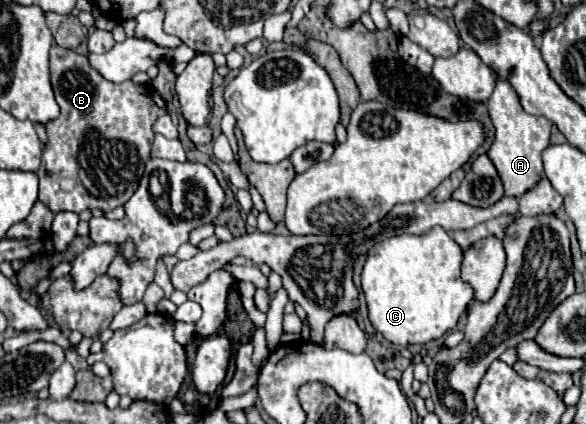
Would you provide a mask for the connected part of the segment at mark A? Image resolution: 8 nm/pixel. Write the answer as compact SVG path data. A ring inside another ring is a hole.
M504 79L496 81L496 89L490 95L490 99L486 101L486 109L488 109L488 115L496 129L494 143L488 149L488 157L492 159L494 167L498 169L498 173L502 177L506 195L520 197L522 193L532 189L542 177L542 151L550 143L552 123L546 117L536 117L536 115L526 113L520 105L516 91Z

